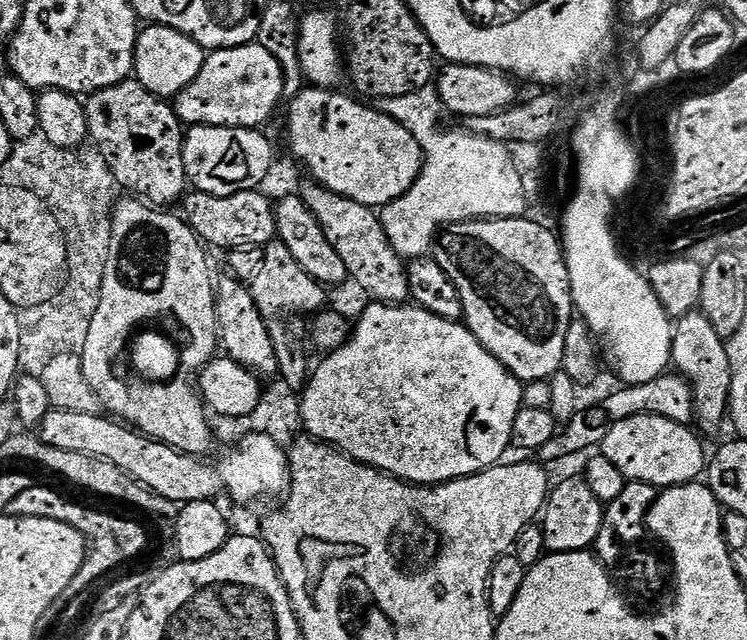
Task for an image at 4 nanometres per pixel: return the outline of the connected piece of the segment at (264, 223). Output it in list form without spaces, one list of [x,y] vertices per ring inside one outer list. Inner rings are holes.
[[[195,190],[189,191],[182,201],[184,207],[183,215],[186,217],[188,225],[196,231],[197,236],[205,245],[213,244],[216,248],[226,248],[233,250],[239,248],[251,248],[253,246],[267,246],[277,239],[276,234],[276,210],[273,201],[267,200],[263,196],[263,191],[253,190],[250,192],[239,192],[229,196],[215,196]]]

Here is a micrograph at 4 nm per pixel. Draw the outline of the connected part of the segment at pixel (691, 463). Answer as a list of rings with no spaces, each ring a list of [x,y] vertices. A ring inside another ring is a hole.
[[[632,416],[613,423],[598,448],[602,455],[610,458],[610,462],[614,462],[614,466],[618,466],[618,470],[622,470],[625,481],[646,482],[658,490],[663,490],[673,488],[679,484],[690,484],[699,481],[705,475],[706,452],[704,456],[704,444],[691,432],[692,430],[689,425],[679,424],[666,417]]]

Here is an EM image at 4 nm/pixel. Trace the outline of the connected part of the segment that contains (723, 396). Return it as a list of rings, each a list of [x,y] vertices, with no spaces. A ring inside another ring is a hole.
[[[697,310],[688,312],[675,321],[672,333],[672,364],[675,371],[692,384],[694,416],[704,423],[704,428],[712,432],[729,415],[731,394],[731,368],[727,357],[725,337],[714,330],[710,318]]]

